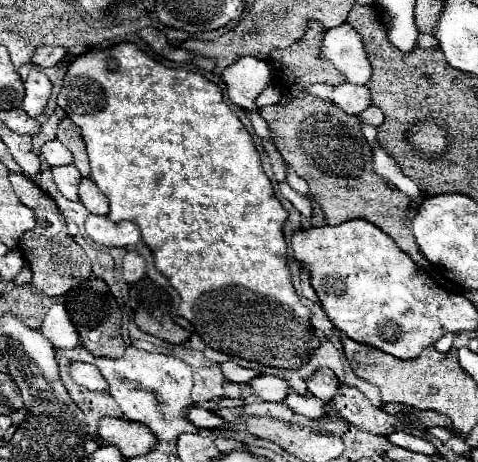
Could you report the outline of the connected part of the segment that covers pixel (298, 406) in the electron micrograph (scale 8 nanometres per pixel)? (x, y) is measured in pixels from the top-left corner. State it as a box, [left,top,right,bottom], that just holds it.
[285,391,327,419]

